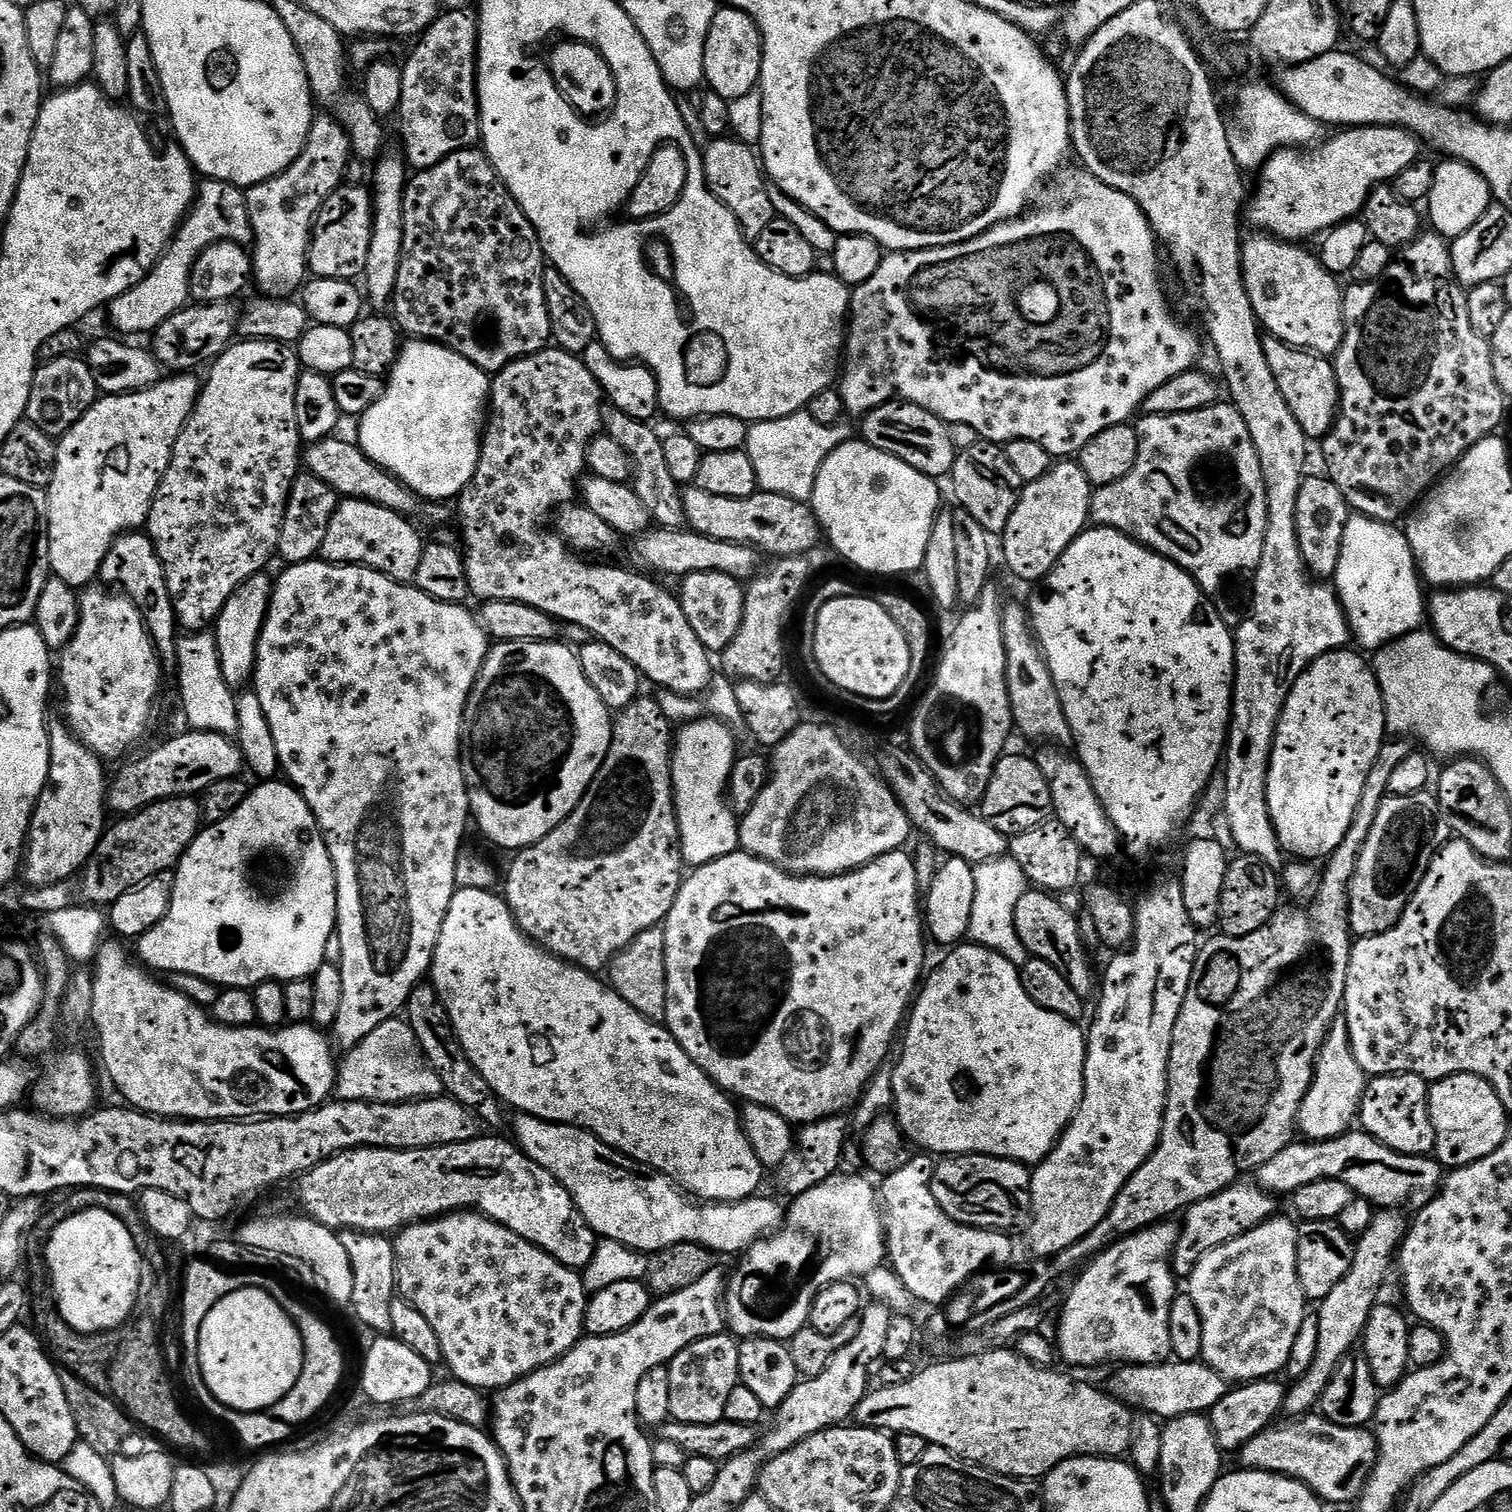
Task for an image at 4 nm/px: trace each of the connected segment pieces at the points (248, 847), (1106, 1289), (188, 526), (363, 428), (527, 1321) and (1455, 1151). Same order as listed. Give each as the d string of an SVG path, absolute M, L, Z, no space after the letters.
M260 782L249 791L248 797L222 822L209 824L197 836L196 841L184 851L183 858L176 865L174 871L176 881L172 891L170 910L158 926L151 928L145 936L139 937L140 956L138 960L143 967L153 973L160 972L185 972L188 976L197 976L200 980L209 980L212 984L220 984L221 989L247 988L255 989L257 984L265 984L268 980L287 982L289 980L306 980L315 976L316 972L324 965L326 942L330 934L336 930L336 907L338 894L336 893L336 867L330 858L328 844L324 841L324 834L316 824L310 806L302 798L297 788L287 782Z
M1172 1222L1154 1223L1140 1232L1130 1233L1096 1253L1083 1265L1076 1285L1064 1300L1064 1313L1054 1335L1055 1350L1061 1361L1092 1368L1107 1360L1121 1360L1121 1365L1162 1364L1172 1356L1170 1342L1170 1310L1177 1298L1177 1277L1172 1271L1172 1250L1176 1246L1177 1225Z
M241 339L239 342L229 344L226 351L211 361L208 370L208 381L206 379L203 381L194 410L182 434L178 434L178 442L174 446L170 466L160 479L146 525L148 537L154 542L154 550L162 562L162 570L166 570L166 586L170 586L170 598L174 602L177 625L188 634L211 629L228 599L238 590L238 586L242 586L251 576L261 575L267 569L264 567L271 562L272 556L274 560L280 547L282 522L286 514L290 490L294 486L296 477L302 472L302 441L298 430L298 413L294 411L294 390L298 390L302 365L299 356L296 355L295 347L276 340Z
M405 339L400 357L386 377L384 392L378 402L359 417L359 446L374 463L398 477L421 501L455 501L476 473L491 395L489 373L462 358L462 354L435 340Z
M475 1210L449 1212L447 1216L437 1216L434 1220L426 1220L418 1224L410 1224L401 1228L394 1240L396 1250L396 1290L397 1293L434 1326L434 1334L438 1334L438 1342L442 1342L443 1363L455 1379L466 1382L481 1390L499 1390L518 1382L526 1374L553 1364L560 1360L585 1335L584 1315L588 1309L590 1293L584 1288L584 1277L575 1268L565 1268L552 1256L547 1256L540 1248L530 1242L518 1238L501 1224L495 1224L489 1216L484 1216Z
M1464 1072L1461 1076L1447 1076L1444 1080L1435 1081L1428 1090L1428 1109L1436 1135L1435 1159L1445 1169L1465 1168L1498 1150L1506 1138L1506 1130L1510 1127L1509 1109L1505 1108L1498 1094L1481 1076Z

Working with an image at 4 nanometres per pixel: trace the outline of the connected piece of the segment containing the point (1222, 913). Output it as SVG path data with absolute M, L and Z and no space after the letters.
M1237 855L1226 870L1226 882L1222 882L1222 902L1218 902L1218 928L1225 936L1249 936L1277 915L1276 907L1282 896L1282 880L1268 864L1260 858Z

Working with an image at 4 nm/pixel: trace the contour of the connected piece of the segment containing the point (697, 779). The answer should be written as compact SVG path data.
M703 719L675 733L672 754L672 790L676 821L680 823L680 852L685 865L692 868L726 858L726 854L740 848L740 820L727 797L728 780L738 759L736 740L732 737L735 735L723 720Z

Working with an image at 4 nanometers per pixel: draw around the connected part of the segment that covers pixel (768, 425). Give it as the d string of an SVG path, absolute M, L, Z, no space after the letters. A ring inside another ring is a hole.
M806 410L783 416L777 420L757 420L748 429L748 437L743 446L750 462L754 466L756 483L759 491L786 494L786 498L794 498L805 502L811 501L814 482L818 478L818 470L822 462L838 446L850 439L847 423L834 426L822 426L822 422L814 422Z

